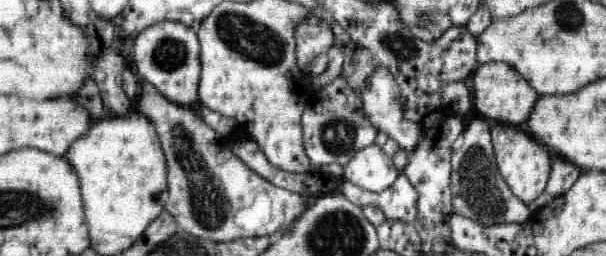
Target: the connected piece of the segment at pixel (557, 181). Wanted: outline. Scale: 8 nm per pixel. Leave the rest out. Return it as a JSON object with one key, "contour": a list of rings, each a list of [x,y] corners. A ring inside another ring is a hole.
{"contour":[[[556,155],[551,159],[551,171],[544,191],[527,206],[531,211],[537,211],[540,207],[547,206],[555,198],[566,193],[571,185],[577,180],[577,177],[584,171],[570,162],[560,161]],[[556,157],[556,159],[554,159]]]}

